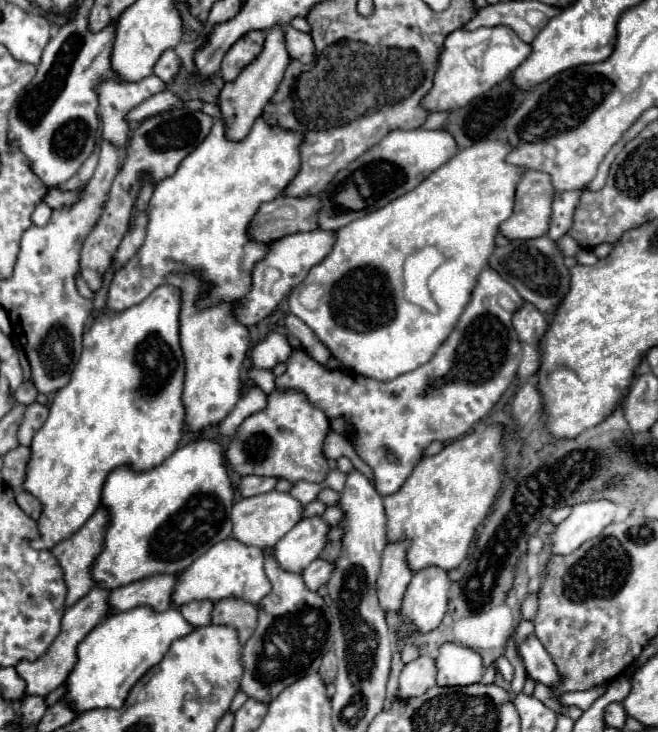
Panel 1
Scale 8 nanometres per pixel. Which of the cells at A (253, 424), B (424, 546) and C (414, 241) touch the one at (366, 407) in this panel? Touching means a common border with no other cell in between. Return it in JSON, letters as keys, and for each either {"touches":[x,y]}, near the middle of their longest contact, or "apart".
{"A":{"touches":[306,397]},"B":{"touches":[404,480]},"C":{"touches":[432,356]}}

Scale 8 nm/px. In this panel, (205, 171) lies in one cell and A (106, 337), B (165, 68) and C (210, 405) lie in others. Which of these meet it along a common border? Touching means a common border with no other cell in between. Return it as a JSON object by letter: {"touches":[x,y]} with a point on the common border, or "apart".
{"A":{"touches":[135,303]},"B":"apart","C":{"touches":[199,293]}}

